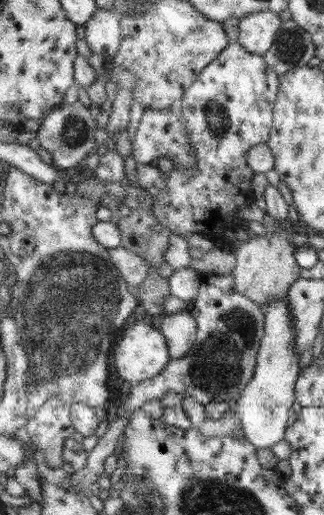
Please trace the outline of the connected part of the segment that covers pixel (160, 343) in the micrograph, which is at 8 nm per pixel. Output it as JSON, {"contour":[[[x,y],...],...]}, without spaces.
{"contour":[[[133,319],[117,339],[113,349],[113,365],[115,371],[124,379],[127,385],[151,379],[171,361],[165,336],[155,323],[137,323]]]}

